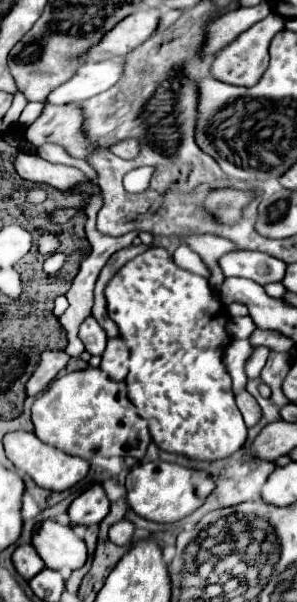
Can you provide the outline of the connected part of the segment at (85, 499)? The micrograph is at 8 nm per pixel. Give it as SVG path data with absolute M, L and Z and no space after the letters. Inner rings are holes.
M100 484L88 488L84 494L80 494L68 508L70 524L72 526L90 526L100 524L104 516L108 514L110 502L106 498L106 492Z

